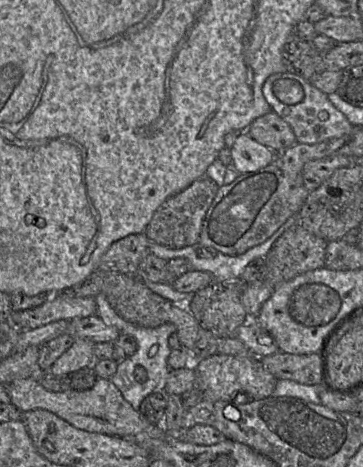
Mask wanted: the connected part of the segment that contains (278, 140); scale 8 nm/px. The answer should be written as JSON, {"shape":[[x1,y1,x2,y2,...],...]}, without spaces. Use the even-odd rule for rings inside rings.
{"shape":[[273,111,255,119,240,131,272,151,284,151,297,143,290,125]]}

